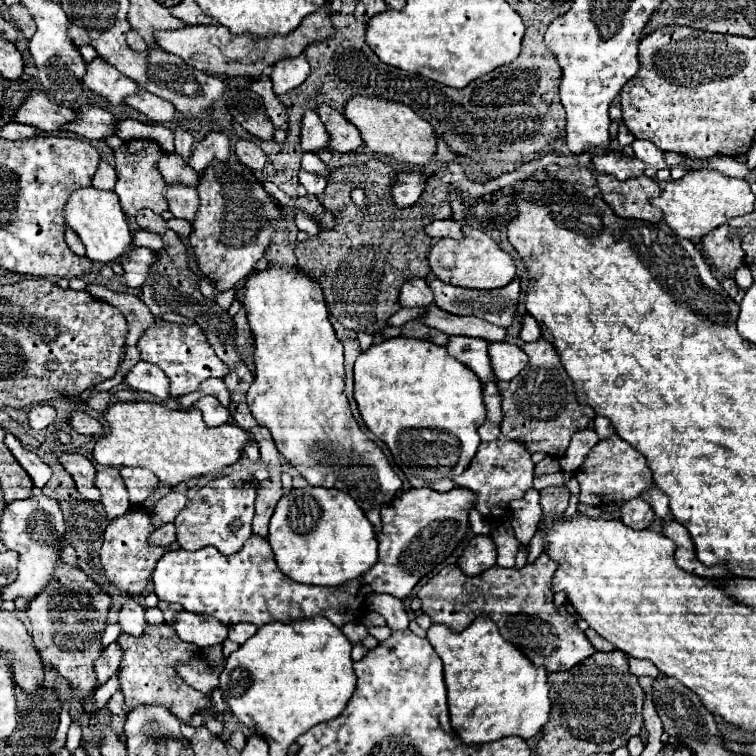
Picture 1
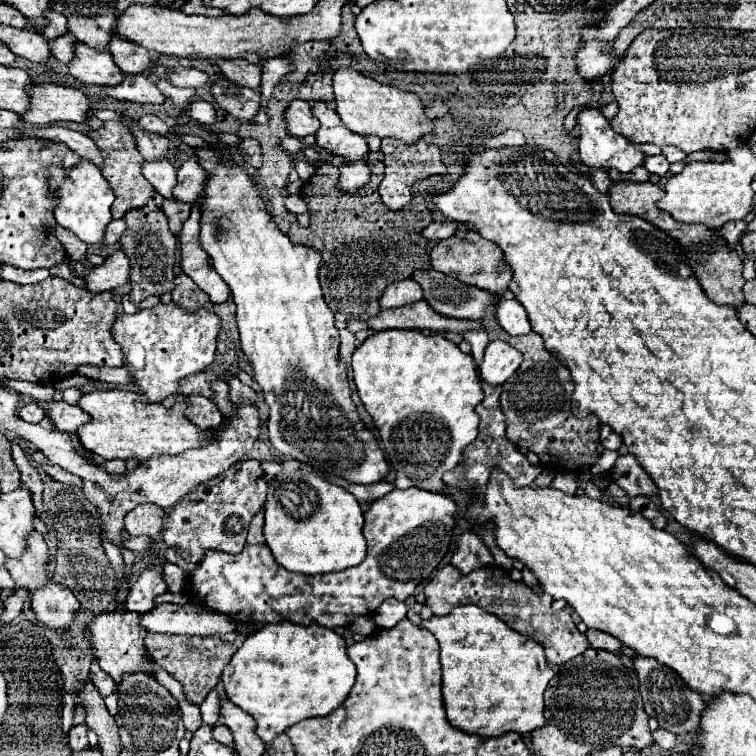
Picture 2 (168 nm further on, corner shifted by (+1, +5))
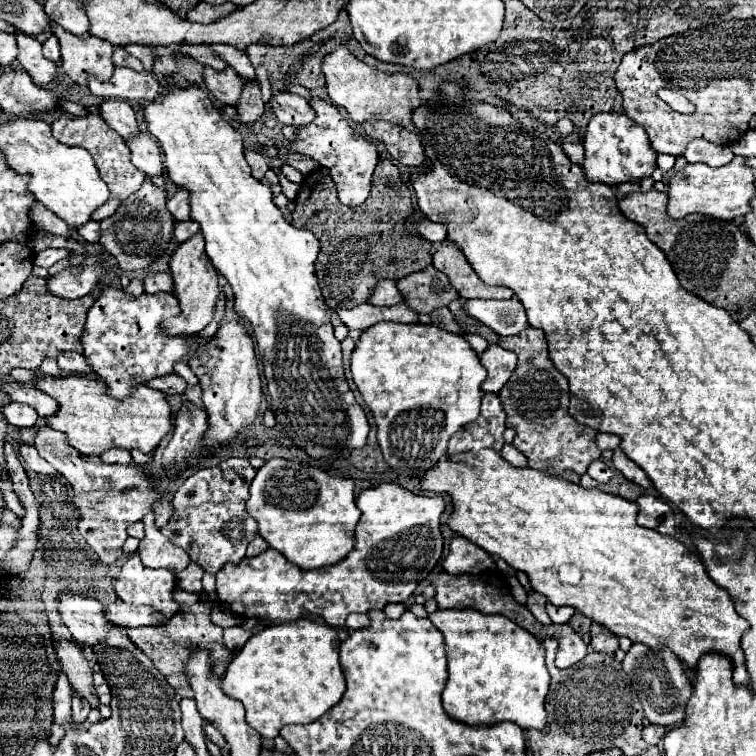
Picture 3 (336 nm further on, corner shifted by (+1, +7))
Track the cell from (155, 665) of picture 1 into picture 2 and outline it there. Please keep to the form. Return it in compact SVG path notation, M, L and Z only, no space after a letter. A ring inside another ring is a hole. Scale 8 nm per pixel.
M113 611L113 613L103 613L101 617L93 619L89 623L91 629L91 643L95 649L95 657L99 659L99 665L103 671L111 675L115 683L123 679L127 673L143 671L143 673L153 673L151 669L155 667L155 661L149 657L149 651L143 647L143 639L147 637L147 631L139 627L139 615L131 611Z

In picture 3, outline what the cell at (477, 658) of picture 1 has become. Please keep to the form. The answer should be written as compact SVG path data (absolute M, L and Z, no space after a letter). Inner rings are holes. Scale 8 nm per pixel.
M439 609L431 613L429 619L443 633L447 645L449 679L443 691L443 709L451 719L467 725L511 721L521 729L543 729L547 725L545 697L549 691L549 671L545 667L545 649L539 639L503 615L485 615L477 609Z

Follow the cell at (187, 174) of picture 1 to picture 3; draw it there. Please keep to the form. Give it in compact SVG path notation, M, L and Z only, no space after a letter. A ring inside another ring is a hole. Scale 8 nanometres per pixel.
M121 99L101 101L99 113L101 113L103 121L111 129L115 129L123 139L133 137L139 131L137 121L135 121L135 111L133 111L133 107L127 101L121 101Z

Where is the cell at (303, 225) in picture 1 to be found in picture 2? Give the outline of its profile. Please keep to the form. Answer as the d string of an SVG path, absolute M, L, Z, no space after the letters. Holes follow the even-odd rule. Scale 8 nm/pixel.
M289 195L285 199L285 207L293 213L293 215L303 215L303 213L309 213L307 211L307 205L303 203L303 199L299 195Z

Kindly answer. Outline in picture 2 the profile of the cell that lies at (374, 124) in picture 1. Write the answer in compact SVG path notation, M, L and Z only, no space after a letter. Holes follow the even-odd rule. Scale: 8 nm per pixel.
M343 67L333 77L333 93L337 103L337 115L347 129L359 135L377 135L379 139L393 137L403 143L415 143L427 133L433 133L433 121L425 115L425 107L417 95L399 91L397 87L373 81L351 67Z

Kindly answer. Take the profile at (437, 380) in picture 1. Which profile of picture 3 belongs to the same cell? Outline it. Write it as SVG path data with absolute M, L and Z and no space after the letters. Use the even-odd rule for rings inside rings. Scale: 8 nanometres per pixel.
M377 323L361 333L351 355L351 375L371 409L377 423L377 441L383 457L399 475L419 475L431 469L437 461L447 455L447 441L467 423L479 417L479 405L483 399L481 383L487 377L477 353L467 345L465 337L449 333L439 325L423 323Z

